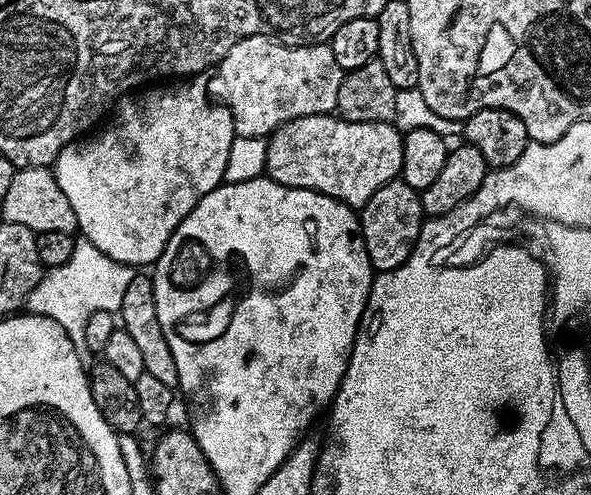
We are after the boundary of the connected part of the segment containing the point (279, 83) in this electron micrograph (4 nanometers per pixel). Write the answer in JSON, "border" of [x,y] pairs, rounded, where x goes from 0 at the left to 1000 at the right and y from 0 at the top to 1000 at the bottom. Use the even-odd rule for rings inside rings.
{"border":[[[420,73],[367,131],[377,208],[394,232],[394,263],[411,279],[457,277],[467,259],[514,234],[555,234],[570,216],[580,141],[555,87],[491,89],[459,73]]]}

